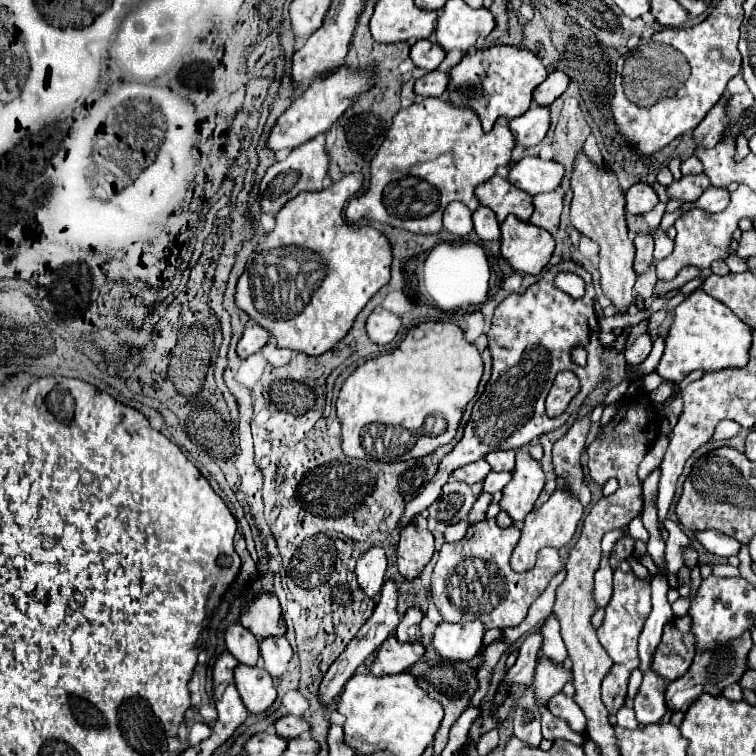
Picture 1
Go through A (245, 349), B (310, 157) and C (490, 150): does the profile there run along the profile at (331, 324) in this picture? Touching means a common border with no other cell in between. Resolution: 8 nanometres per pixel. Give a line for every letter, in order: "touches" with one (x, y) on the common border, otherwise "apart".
A: touches (263, 328)
B: touches (298, 194)
C: touches (346, 206)

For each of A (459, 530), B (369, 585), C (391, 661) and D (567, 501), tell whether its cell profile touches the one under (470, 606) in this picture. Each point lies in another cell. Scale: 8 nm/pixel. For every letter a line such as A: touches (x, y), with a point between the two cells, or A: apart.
A: touches (461, 537)
B: apart
C: apart
D: touches (535, 557)

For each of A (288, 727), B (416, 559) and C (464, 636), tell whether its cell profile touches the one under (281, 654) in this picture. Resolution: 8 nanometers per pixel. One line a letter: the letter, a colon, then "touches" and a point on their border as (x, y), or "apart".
A: apart
B: apart
C: apart

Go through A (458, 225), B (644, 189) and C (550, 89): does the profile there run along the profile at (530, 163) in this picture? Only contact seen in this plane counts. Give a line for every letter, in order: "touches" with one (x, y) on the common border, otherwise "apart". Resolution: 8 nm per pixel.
A: apart
B: apart
C: apart

